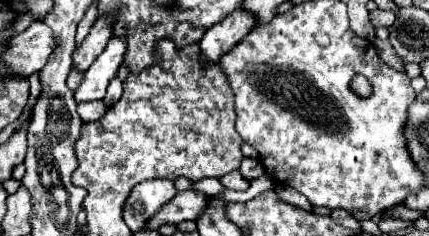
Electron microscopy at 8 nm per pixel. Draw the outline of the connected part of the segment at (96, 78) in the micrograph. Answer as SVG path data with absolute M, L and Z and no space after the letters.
M113 37L107 45L107 49L93 61L93 65L87 69L83 75L81 85L75 89L73 99L77 103L85 101L97 101L105 97L105 89L109 81L117 75L121 59L125 53L125 39L123 37Z

